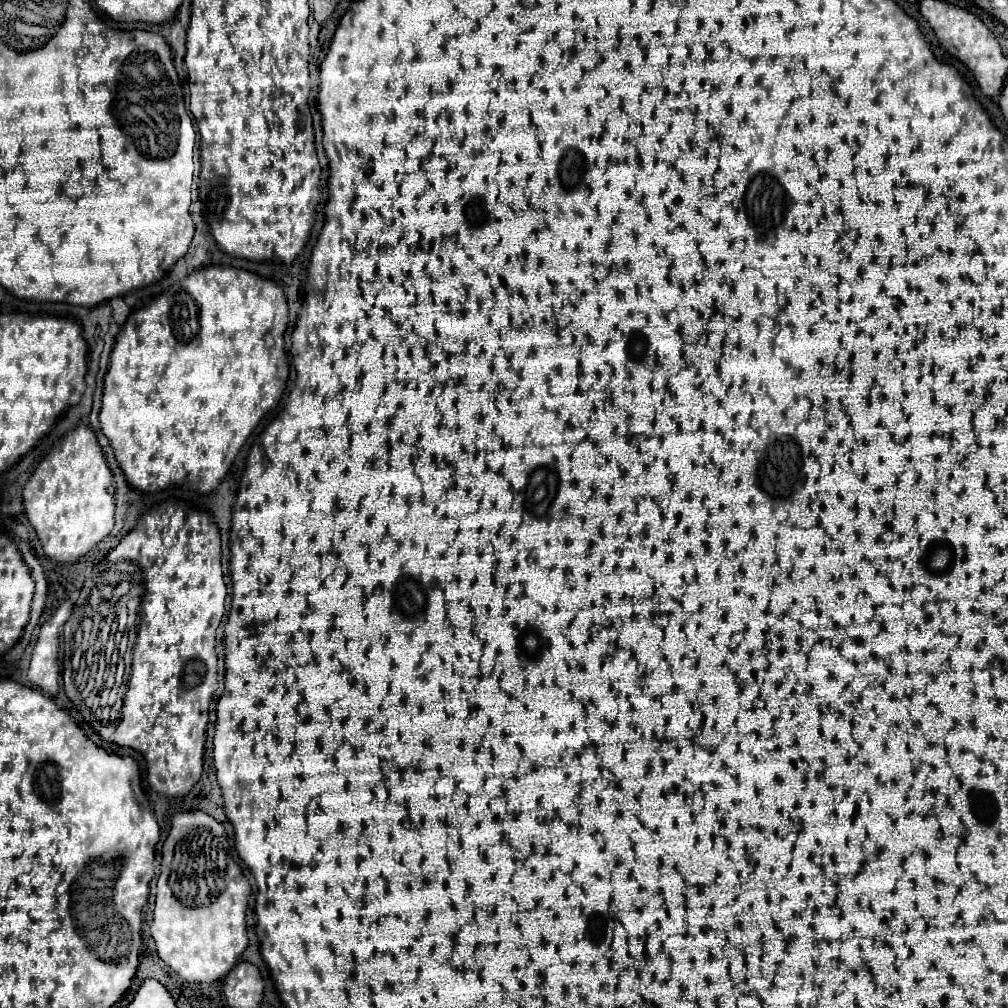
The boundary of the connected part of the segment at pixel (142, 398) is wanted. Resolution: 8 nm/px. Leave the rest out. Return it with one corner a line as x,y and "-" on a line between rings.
211,264
211,266
205,266
205,268
189,274
185,280
173,284
167,292
163,292
151,304
135,310
127,318
121,332
117,334
115,348
111,352
111,364
109,364
109,372
105,376
105,390
103,390
103,404
101,404
99,420
101,420
101,432
107,436
111,448
113,448
113,454
119,462
119,468
125,474
125,480
133,488
151,494
151,492
161,492
169,486
187,484
191,490
195,490
199,494
209,494
225,478
237,452
247,442
247,438
255,430
257,422
263,418
263,414
267,410
271,410
279,402
279,398
285,390
287,378
289,378
289,362
287,362
285,348
283,348
283,332
287,328
287,298
279,287
281,286
274,281
253,272
233,268
233,266

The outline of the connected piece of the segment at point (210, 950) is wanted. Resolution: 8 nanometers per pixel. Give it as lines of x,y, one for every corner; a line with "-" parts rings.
179,812
163,844
151,936
159,958
191,984
217,982
247,948
245,910
251,884
235,864
223,826
205,812

